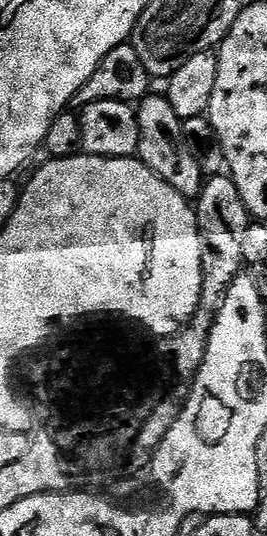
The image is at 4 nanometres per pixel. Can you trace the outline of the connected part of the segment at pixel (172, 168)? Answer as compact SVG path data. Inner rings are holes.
M152 92L138 102L135 114L137 115L137 127L139 128L139 160L144 161L173 191L177 191L182 197L188 199L198 198L205 184L205 175L193 159L189 147L185 143L183 134L183 121L173 111L173 103L162 92Z

